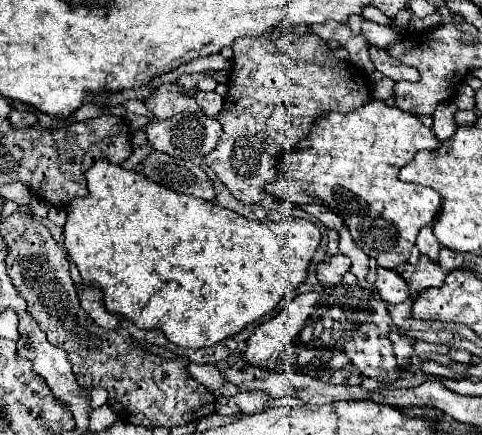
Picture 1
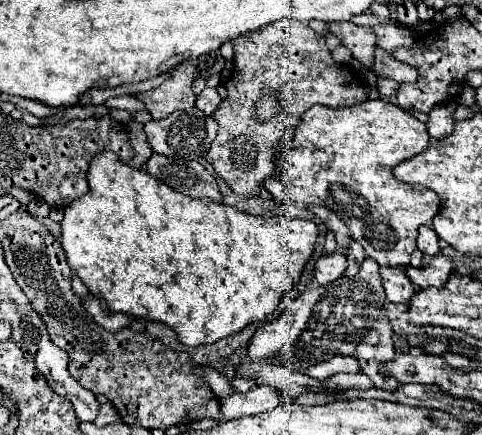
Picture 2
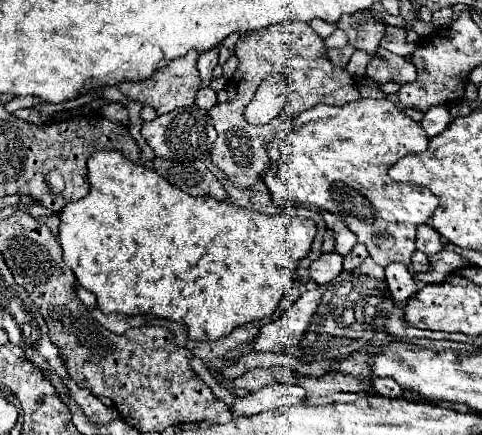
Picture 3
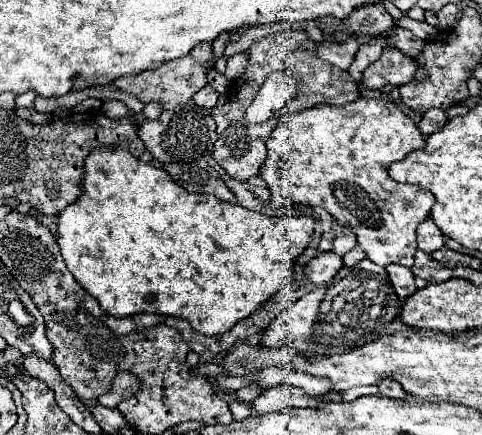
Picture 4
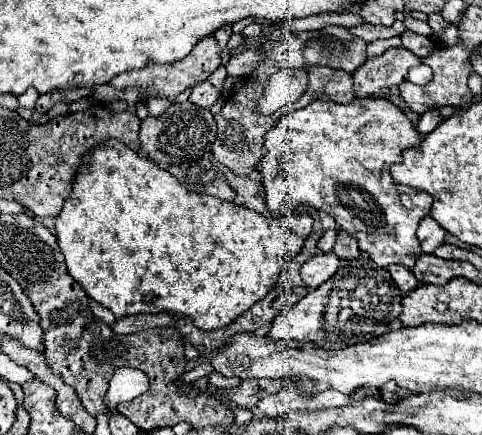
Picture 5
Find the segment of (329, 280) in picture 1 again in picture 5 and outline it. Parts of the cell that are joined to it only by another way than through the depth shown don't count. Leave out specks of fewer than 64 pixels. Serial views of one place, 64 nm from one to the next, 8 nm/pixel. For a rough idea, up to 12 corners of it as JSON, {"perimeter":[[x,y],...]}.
{"perimeter":[[334,252],[316,254],[302,268],[308,288],[318,288],[336,274],[340,258]]}

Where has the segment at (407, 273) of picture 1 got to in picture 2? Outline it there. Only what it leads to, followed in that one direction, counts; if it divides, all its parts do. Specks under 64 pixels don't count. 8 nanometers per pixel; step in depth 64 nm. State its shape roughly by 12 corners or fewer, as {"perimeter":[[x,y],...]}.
{"perimeter":[[424,256],[422,268],[406,268],[420,288],[444,286],[452,258]]}

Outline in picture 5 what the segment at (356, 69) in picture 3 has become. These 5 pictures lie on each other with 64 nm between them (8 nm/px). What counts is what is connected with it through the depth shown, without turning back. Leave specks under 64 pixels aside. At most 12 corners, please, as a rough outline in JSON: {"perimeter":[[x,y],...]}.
{"perimeter":[[400,36],[375,40],[367,45],[368,57],[401,47]]}

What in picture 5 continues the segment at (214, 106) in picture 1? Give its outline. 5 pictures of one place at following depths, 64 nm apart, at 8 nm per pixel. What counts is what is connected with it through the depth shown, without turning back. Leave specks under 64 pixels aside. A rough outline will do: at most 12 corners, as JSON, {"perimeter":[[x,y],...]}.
{"perimeter":[[208,80],[196,84],[190,102],[202,108],[210,108],[220,90]]}

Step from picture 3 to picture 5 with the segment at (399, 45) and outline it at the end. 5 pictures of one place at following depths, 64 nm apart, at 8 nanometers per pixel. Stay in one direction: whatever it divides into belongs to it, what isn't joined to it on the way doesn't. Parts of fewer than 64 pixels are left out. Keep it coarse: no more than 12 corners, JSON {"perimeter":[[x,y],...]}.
{"perimeter":[[402,32],[402,46],[428,56],[436,46],[428,36]]}

